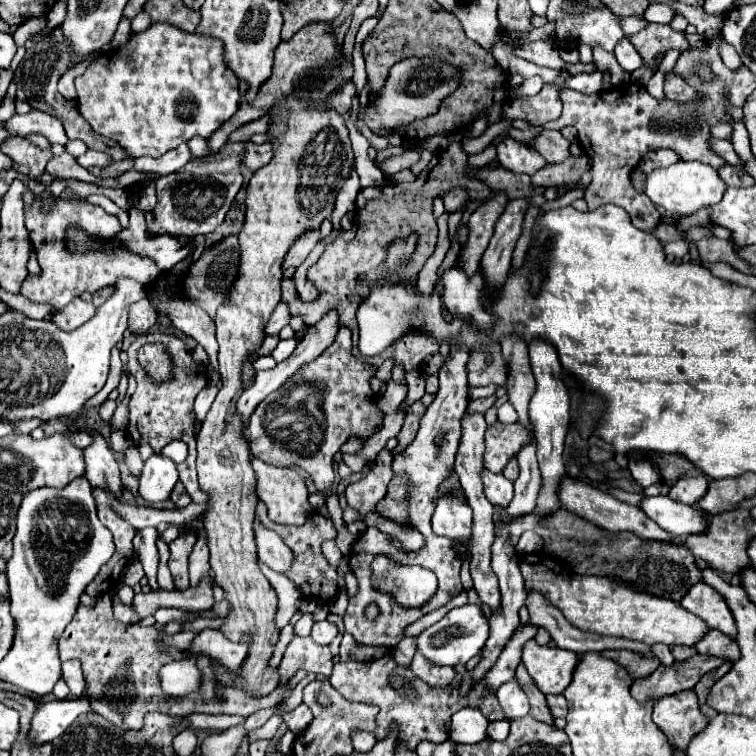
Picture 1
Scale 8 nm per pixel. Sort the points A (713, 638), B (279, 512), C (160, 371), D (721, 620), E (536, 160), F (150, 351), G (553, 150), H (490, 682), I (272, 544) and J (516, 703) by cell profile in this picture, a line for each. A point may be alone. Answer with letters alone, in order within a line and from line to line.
A
B
C F
D
E
G
H
I
J

